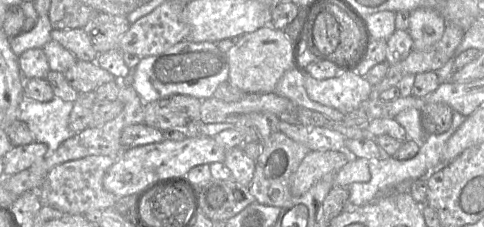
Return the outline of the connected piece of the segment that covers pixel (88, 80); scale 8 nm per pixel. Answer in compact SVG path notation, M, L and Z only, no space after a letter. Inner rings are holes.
M77 60L63 74L69 84L79 93L93 92L99 86L117 80L111 73L101 68L96 61Z

